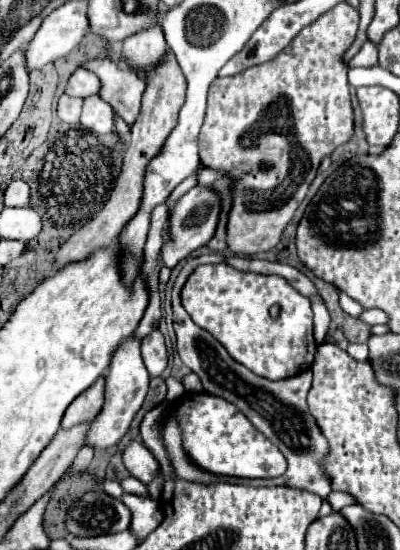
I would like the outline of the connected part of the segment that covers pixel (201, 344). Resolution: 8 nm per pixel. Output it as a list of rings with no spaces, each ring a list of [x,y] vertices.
[[[204,254],[190,258],[184,268],[180,270],[174,288],[172,288],[172,310],[174,310],[174,332],[176,332],[176,350],[180,354],[180,360],[200,376],[206,392],[214,396],[222,396],[234,406],[240,408],[240,412],[260,430],[272,444],[278,446],[278,450],[288,460],[288,470],[284,476],[271,479],[253,479],[252,486],[292,486],[298,490],[308,490],[320,498],[326,498],[330,494],[330,482],[324,478],[324,474],[318,468],[320,458],[326,454],[328,444],[324,442],[324,436],[320,434],[320,428],[316,426],[314,418],[308,412],[306,406],[306,394],[312,384],[312,372],[300,372],[292,378],[284,380],[266,380],[256,376],[252,370],[246,370],[246,366],[236,364],[236,360],[226,352],[226,348],[212,338],[206,330],[196,326],[188,312],[182,308],[181,290],[186,278],[192,274],[192,270],[198,264],[210,264],[210,262],[222,262],[224,254]]]

